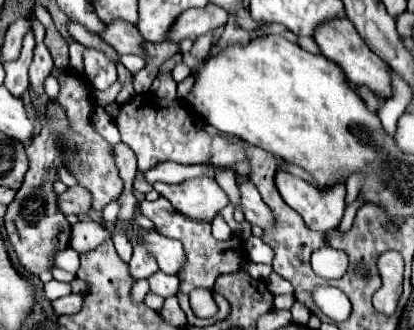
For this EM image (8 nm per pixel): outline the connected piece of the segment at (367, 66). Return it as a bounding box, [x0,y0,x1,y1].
[313,17,391,99]

